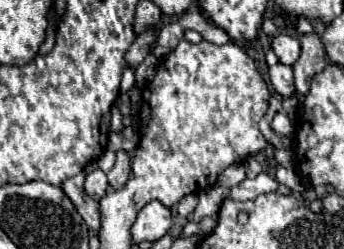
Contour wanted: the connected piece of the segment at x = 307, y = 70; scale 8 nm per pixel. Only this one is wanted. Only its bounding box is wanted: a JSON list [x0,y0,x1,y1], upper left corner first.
[293,33,327,95]

